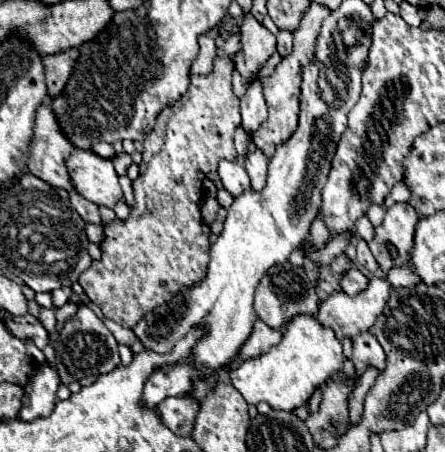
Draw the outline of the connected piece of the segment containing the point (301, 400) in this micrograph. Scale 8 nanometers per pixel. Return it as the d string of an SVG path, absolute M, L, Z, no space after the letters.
M297 315L289 321L287 331L277 345L273 345L267 353L241 361L239 367L229 371L229 381L247 403L257 405L259 401L265 401L271 409L293 411L295 407L303 407L313 389L325 383L341 367L341 363L343 353L338 354L334 346L328 343L318 317Z

